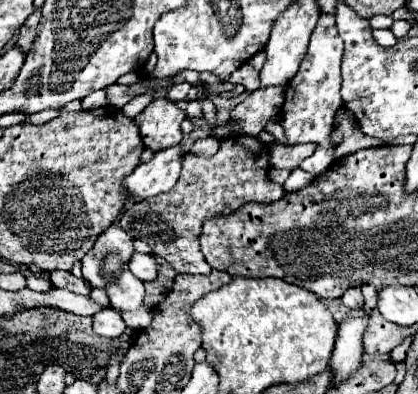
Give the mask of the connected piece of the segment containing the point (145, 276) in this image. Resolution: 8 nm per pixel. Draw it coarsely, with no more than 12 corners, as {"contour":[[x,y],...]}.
{"contour":[[134,253],[128,267],[142,281],[158,271],[154,257]]}

